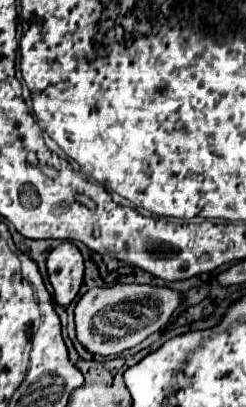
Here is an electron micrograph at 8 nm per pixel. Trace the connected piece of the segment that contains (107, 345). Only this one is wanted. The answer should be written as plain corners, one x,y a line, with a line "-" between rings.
111,285
89,289
75,307
75,329
77,339
99,355
115,355
125,349
139,345
151,333
161,329
173,311
181,305
183,293
171,287
155,285

